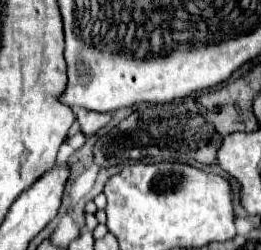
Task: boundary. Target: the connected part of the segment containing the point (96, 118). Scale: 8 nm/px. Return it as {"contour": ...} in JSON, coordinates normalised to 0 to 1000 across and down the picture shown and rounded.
{"contour":[[[307,436],[299,444],[299,492],[307,492],[307,524],[345,548],[360,540],[375,516],[391,516],[398,500],[421,492],[429,452],[368,452],[368,444],[337,444],[337,436]]]}

